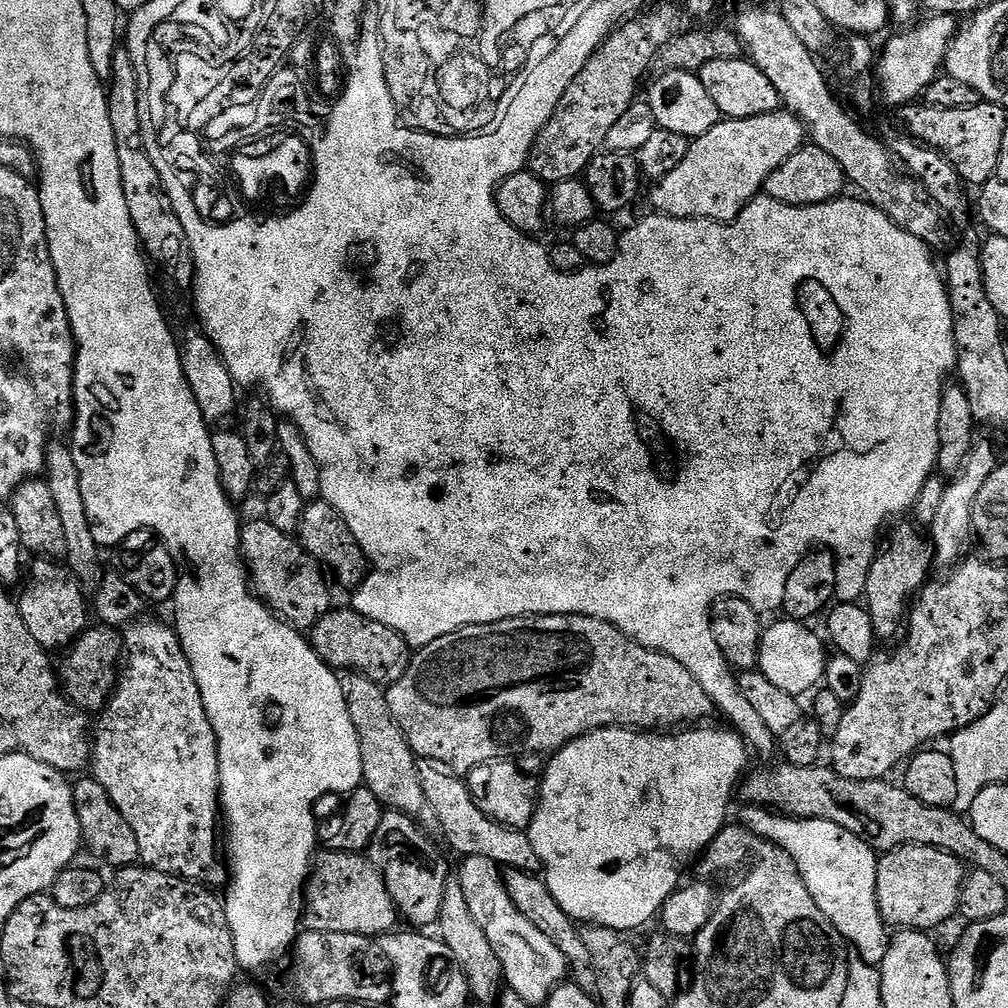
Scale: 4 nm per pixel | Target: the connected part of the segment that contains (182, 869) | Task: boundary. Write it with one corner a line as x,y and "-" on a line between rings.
141,619
123,633
122,667
116,687
108,703
100,709
91,733
91,779
97,780
110,802
126,818
134,838
138,838
140,860
147,867
181,876
195,884
223,885
230,872
222,859
222,848
216,845
216,827
221,827
222,816
218,803
220,767
216,735
206,718
202,694
190,670
190,662
176,637
175,627
159,624
156,620

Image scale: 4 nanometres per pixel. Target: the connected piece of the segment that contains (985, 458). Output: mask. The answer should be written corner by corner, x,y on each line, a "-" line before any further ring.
984,438
977,439
970,450
970,458
966,458
964,469
951,477
950,483
942,494
942,502
938,505
938,511
934,522
930,525
930,543
934,564
937,569
951,570
969,555
968,547
974,544
974,502
978,499
986,478
994,474
998,457
992,449
992,444

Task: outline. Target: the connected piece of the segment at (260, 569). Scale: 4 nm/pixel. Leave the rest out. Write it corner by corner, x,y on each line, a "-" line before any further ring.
257,518
243,525
240,529
240,555
248,569
248,578
253,592
268,605
268,609
276,613
285,624
291,624
297,630
311,630
321,618
333,607
332,592
328,589
329,577
325,569
314,557
300,545
299,539
289,533
270,526
270,522

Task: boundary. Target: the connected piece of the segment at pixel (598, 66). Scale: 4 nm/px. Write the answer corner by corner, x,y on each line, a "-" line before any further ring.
664,4
661,8
653,10
649,16
636,14
623,21
619,26
613,27
604,41
598,46
596,53
582,66
582,72
570,87
566,94
562,94
562,102
558,102
558,110
552,115
552,120
546,122
546,126
538,134
534,146
528,155
527,171
532,172
543,184
556,185
566,179
577,179
583,177
588,170
588,164
592,157
597,155
604,148
606,134
618,123
618,118
630,110
630,106
637,99
636,83
648,72
648,67
653,67
656,55
670,42
673,36
681,31
681,13
672,4

